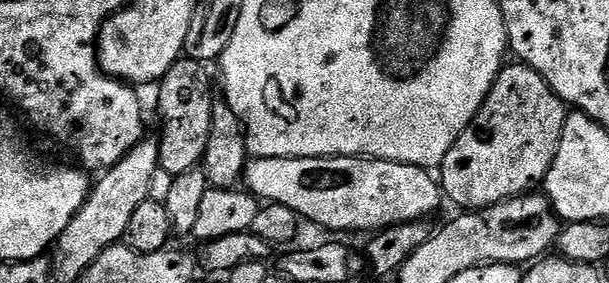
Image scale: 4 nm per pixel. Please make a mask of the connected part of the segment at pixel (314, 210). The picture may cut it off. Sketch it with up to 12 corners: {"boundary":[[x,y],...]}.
{"boundary":[[252,157],[242,181],[336,235],[431,218],[429,170]]}

